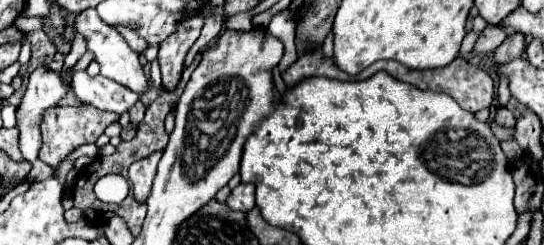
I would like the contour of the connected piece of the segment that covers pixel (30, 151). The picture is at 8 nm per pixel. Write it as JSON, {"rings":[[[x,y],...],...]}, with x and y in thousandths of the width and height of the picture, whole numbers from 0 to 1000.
{"rings":[[[74,265],[74,273],[70,273],[63,298],[55,298],[55,314],[51,314],[51,363],[48,363],[44,396],[40,396],[40,420],[37,420],[33,453],[29,453],[29,478],[33,478],[29,518],[33,518],[33,535],[37,535],[37,551],[33,551],[33,567],[37,567],[37,616],[40,616],[44,649],[63,673],[59,690],[66,690],[66,698],[77,698],[77,690],[85,682],[85,673],[74,665],[74,649],[70,649],[70,616],[74,616],[74,600],[77,600],[77,551],[74,551],[77,469],[81,469],[85,445],[107,429],[107,412],[121,388],[121,371],[125,371],[125,347],[114,331],[110,298],[92,290],[92,282],[81,273],[81,265]]]}

